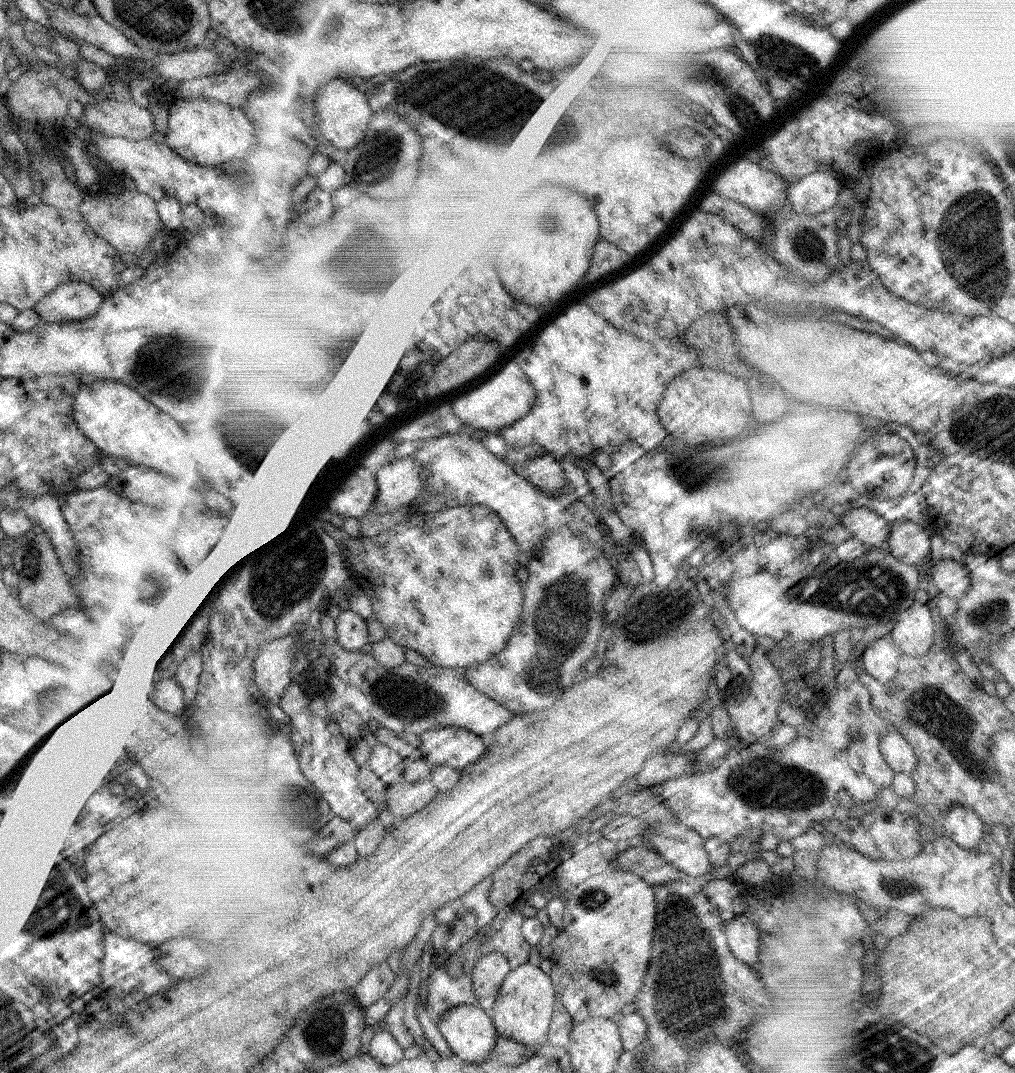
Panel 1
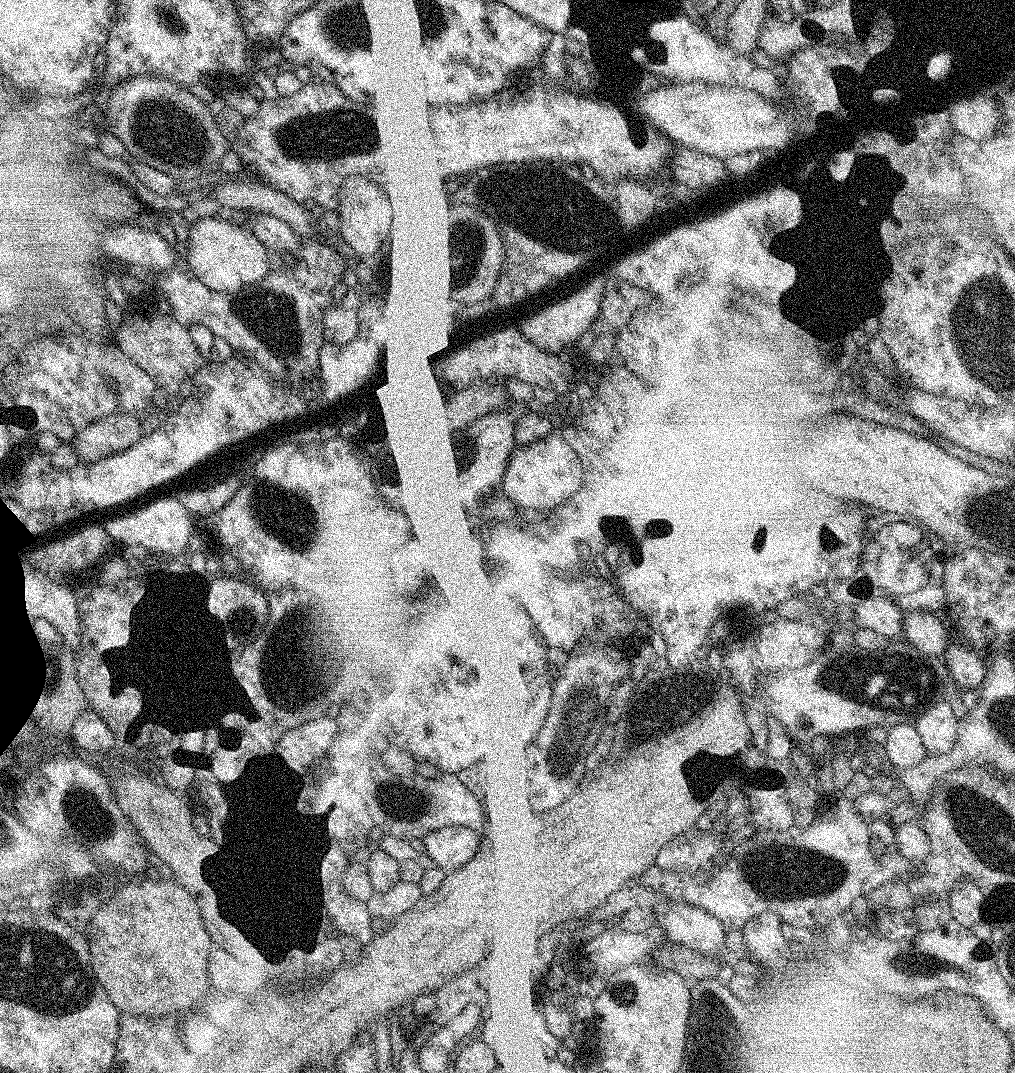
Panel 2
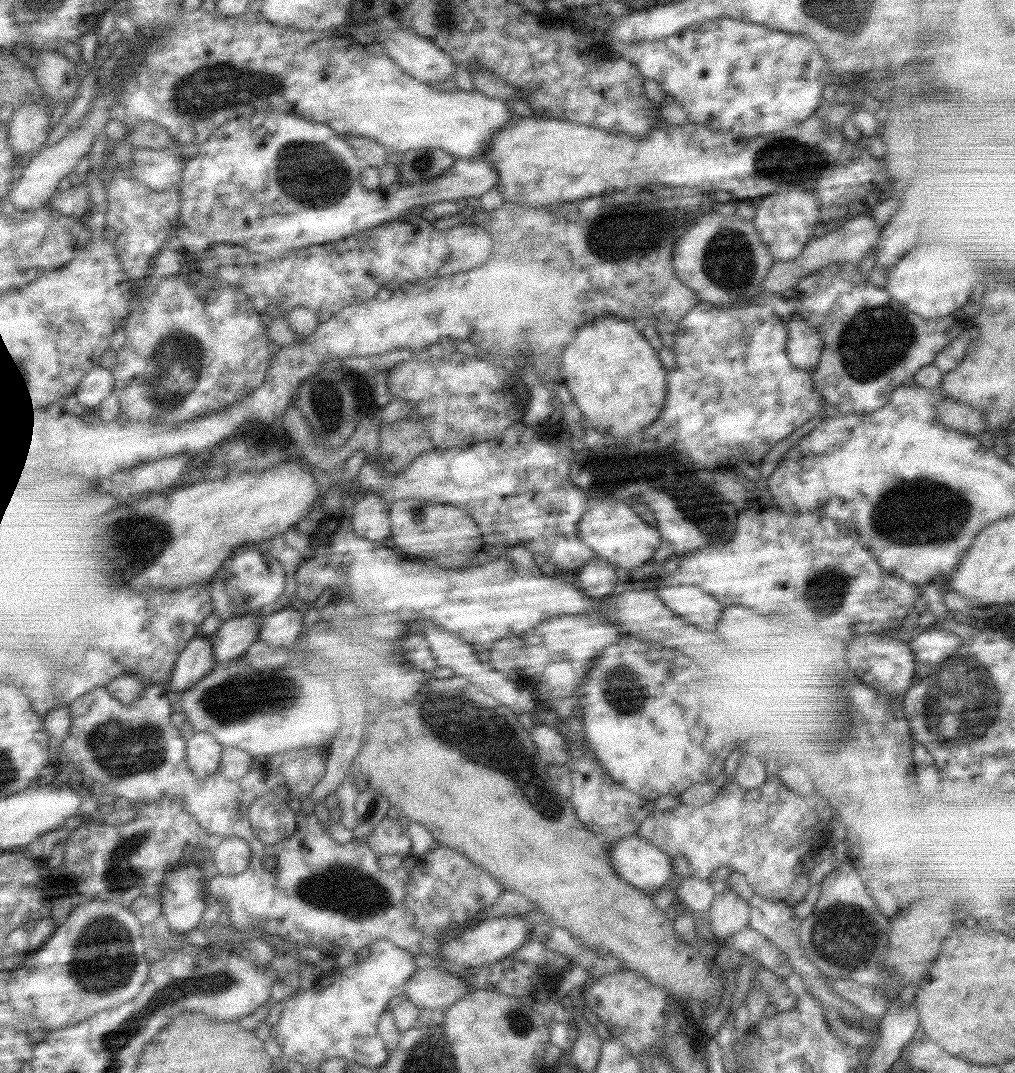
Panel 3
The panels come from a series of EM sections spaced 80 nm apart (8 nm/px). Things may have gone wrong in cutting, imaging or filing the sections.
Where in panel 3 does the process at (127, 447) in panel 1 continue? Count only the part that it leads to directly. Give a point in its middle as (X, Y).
(1012, 559)

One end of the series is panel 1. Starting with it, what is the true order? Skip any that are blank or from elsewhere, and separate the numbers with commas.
1, 2, 3

